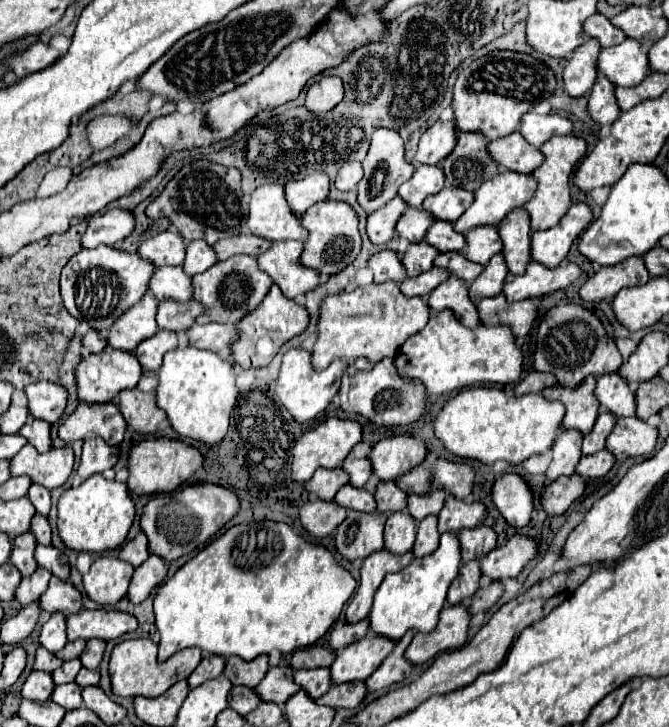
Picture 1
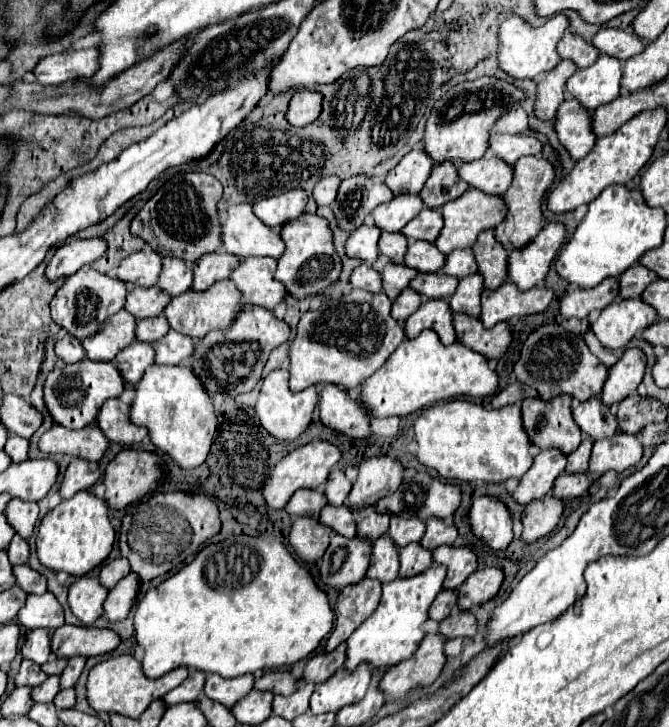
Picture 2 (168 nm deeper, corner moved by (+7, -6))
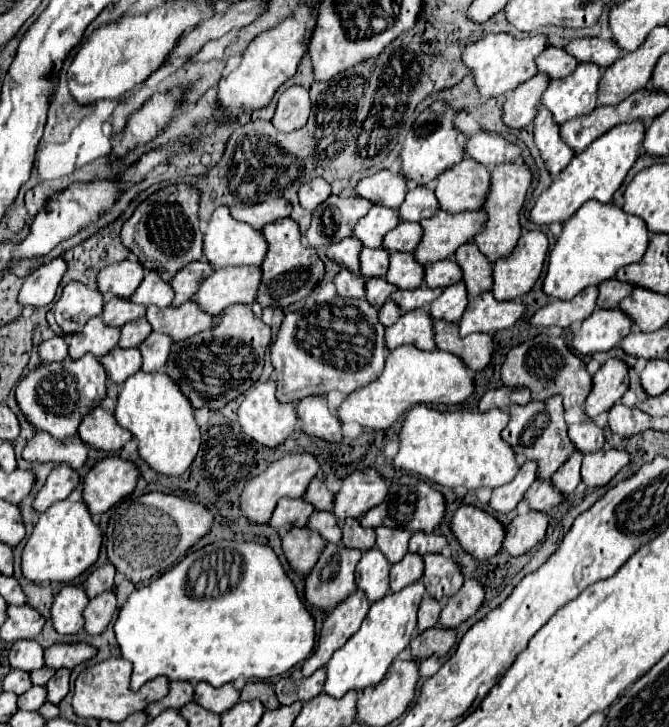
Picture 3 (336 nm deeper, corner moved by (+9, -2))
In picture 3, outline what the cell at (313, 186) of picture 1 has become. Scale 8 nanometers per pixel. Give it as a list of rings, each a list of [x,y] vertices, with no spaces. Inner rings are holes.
[[[269,198],[265,202],[259,204],[251,204],[249,210],[233,210],[233,218],[241,220],[241,222],[249,222],[253,228],[261,230],[265,224],[271,224],[279,218],[285,218],[291,214],[291,202],[287,202],[285,198]]]

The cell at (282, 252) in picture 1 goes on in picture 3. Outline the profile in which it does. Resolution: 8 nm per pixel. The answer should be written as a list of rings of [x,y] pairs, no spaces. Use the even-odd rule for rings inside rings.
[[[227,266],[215,270],[193,296],[209,314],[217,316],[233,304],[253,304],[261,284],[261,266]]]

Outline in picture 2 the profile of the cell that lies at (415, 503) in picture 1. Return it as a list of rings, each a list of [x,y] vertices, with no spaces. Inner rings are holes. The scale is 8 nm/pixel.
[[[391,516],[389,524],[389,538],[393,538],[397,548],[403,548],[411,542],[419,542],[421,536],[425,534],[425,524],[419,518],[401,518],[401,516]]]

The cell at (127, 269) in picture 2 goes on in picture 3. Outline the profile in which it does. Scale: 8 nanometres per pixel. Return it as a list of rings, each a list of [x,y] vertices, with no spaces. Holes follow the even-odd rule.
[[[123,260],[111,266],[105,266],[97,276],[97,286],[101,292],[113,292],[117,296],[133,296],[139,284],[143,282],[145,266],[139,260]]]

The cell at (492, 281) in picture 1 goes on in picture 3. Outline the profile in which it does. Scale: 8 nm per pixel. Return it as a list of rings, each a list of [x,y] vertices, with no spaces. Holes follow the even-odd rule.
[[[459,280],[453,286],[447,286],[443,294],[431,304],[429,314],[433,320],[449,320],[449,322],[459,322],[461,314],[465,312],[465,306],[469,306],[469,294],[465,290],[465,282]]]

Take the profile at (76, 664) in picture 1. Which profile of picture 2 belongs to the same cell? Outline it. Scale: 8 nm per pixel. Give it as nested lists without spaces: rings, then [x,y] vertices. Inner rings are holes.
[[[49,676],[41,686],[31,690],[33,702],[53,702],[55,694],[59,692],[59,676]]]

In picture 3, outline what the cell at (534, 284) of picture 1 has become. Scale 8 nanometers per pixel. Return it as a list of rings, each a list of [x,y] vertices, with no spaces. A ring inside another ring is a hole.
[[[483,292],[477,298],[473,298],[459,322],[461,336],[473,334],[473,332],[487,332],[495,334],[497,330],[511,328],[521,314],[525,312],[527,304],[517,300],[497,300],[491,292]]]

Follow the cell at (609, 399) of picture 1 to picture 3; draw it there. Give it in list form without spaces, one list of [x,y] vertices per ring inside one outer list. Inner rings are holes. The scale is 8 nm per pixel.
[[[589,416],[581,420],[579,424],[569,426],[569,438],[581,452],[591,452],[599,450],[605,446],[605,432],[601,426],[597,426]]]

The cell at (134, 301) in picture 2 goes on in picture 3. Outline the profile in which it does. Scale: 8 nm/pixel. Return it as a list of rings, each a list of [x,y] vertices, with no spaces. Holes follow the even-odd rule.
[[[111,296],[111,302],[105,304],[105,310],[103,310],[103,318],[105,322],[109,322],[111,326],[123,326],[131,320],[137,320],[137,318],[143,318],[145,316],[145,306],[141,304],[135,304],[131,302],[129,298],[119,298],[119,296]]]

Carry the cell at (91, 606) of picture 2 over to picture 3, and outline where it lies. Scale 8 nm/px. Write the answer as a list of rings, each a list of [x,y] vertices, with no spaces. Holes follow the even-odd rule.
[[[67,584],[55,596],[51,618],[53,626],[59,634],[75,634],[85,626],[83,610],[89,604],[89,596],[85,594],[85,586]]]

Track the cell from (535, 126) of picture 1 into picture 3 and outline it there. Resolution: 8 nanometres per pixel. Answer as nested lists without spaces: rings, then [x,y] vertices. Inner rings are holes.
[[[481,132],[477,136],[471,136],[465,144],[465,156],[477,158],[477,162],[485,164],[487,168],[513,162],[521,156],[521,148],[503,136],[491,134],[491,132]]]

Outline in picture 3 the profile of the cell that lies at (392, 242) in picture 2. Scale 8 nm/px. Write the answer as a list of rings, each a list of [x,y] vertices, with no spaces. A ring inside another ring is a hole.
[[[363,248],[361,252],[361,274],[365,278],[371,276],[385,276],[389,270],[389,256],[391,252],[385,248]]]

